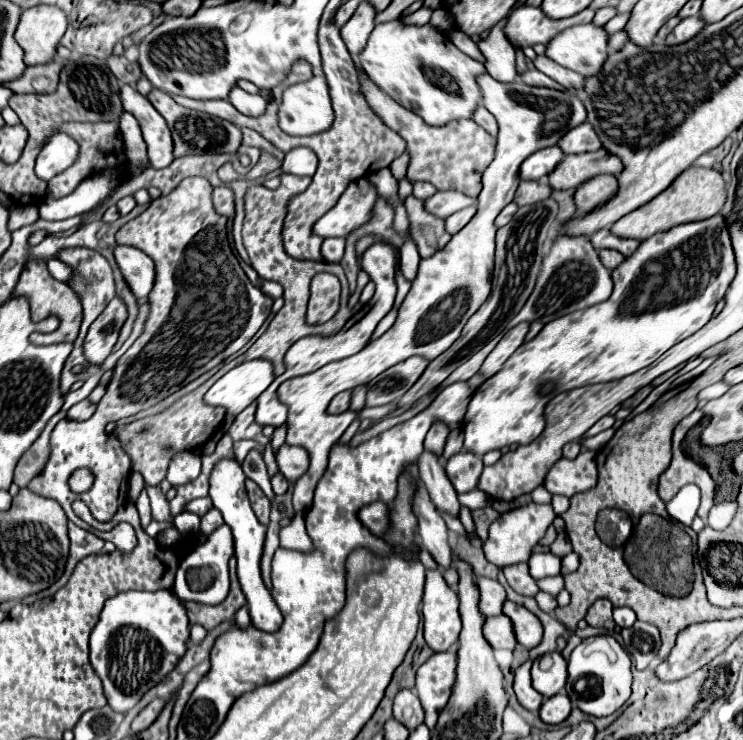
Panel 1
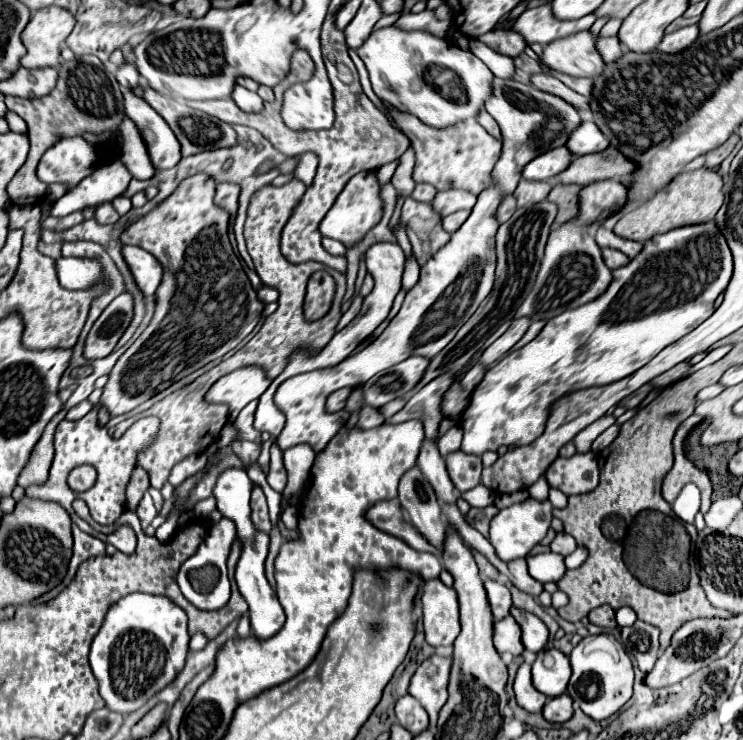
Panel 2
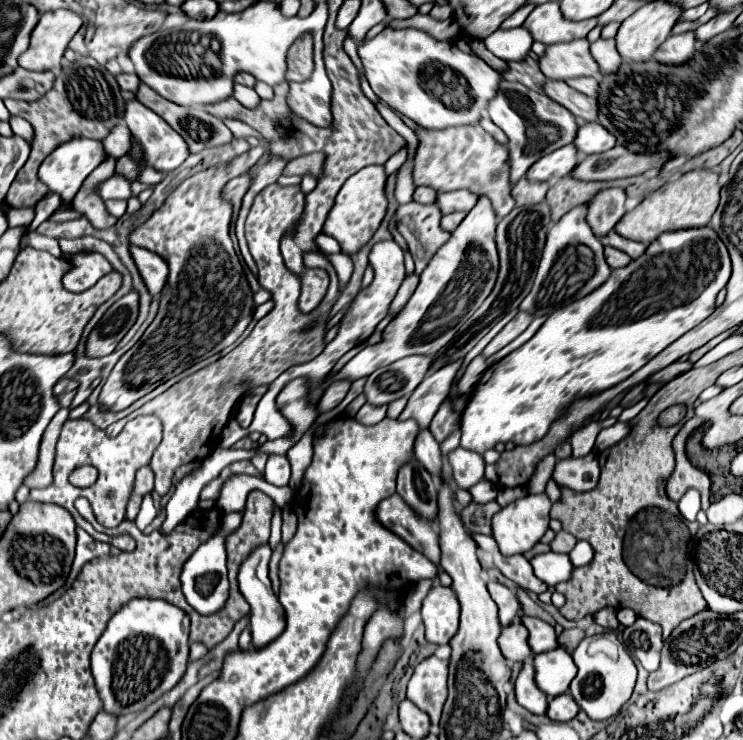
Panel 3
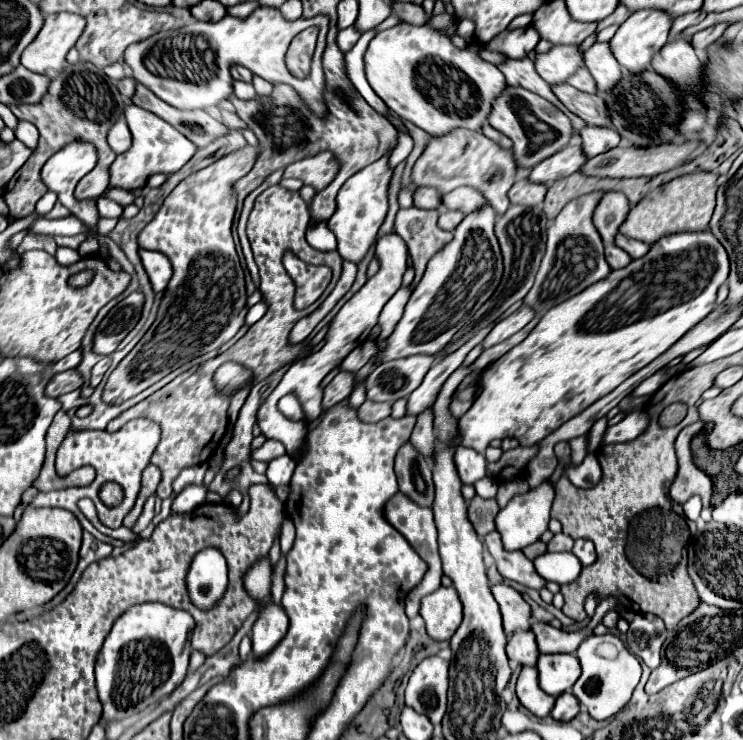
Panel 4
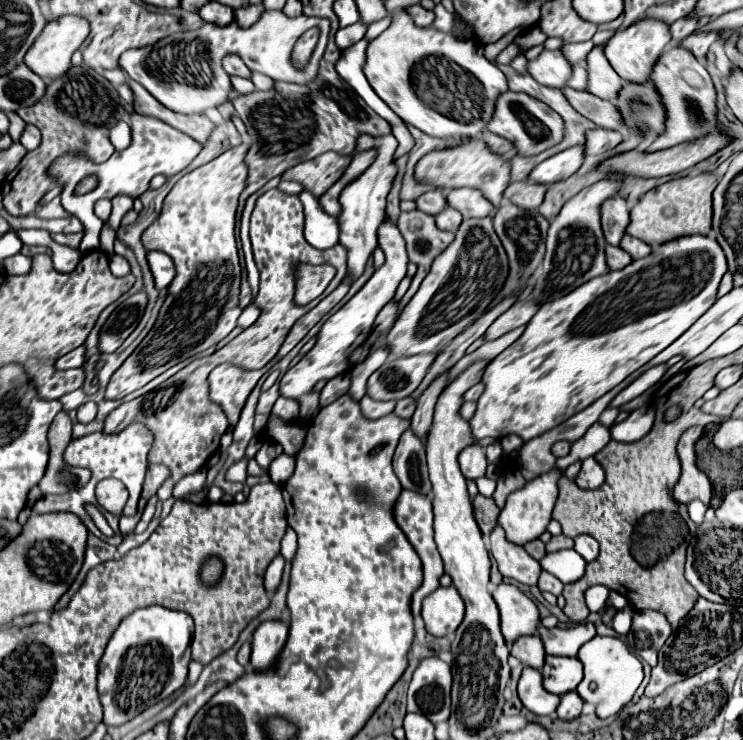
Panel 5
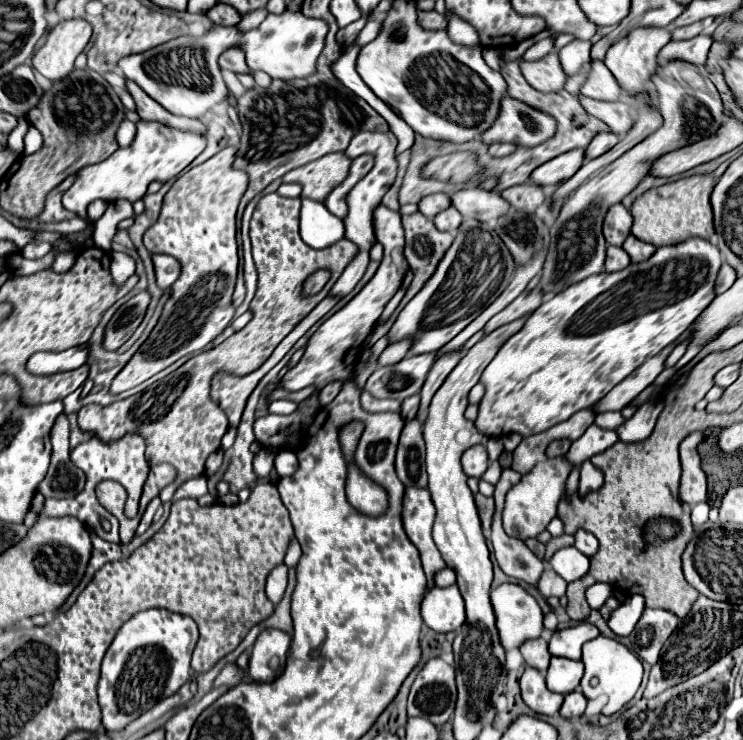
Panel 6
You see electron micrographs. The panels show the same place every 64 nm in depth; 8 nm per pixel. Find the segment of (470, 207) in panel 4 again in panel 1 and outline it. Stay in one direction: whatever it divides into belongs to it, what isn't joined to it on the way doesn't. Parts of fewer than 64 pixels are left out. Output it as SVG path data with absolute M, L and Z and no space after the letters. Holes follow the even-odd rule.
M436 192L434 196L426 198L424 200L424 208L438 216L438 218L448 218L450 214L454 214L456 210L462 210L464 206L472 206L476 200L474 198L468 198L460 192Z

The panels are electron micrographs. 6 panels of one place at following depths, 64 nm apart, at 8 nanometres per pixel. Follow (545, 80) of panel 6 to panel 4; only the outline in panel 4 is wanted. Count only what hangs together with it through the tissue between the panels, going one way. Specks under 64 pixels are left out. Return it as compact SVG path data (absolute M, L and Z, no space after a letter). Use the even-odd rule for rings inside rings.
M576 44L552 46L548 52L536 56L536 70L548 84L566 82L576 70L584 66L584 52Z

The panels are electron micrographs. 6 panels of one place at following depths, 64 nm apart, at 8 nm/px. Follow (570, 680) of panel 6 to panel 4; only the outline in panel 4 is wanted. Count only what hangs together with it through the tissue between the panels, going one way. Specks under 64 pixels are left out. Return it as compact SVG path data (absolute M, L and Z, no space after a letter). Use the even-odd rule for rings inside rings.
M540 654L536 662L536 670L538 670L540 688L550 696L560 696L572 690L572 684L580 676L580 662L572 654Z

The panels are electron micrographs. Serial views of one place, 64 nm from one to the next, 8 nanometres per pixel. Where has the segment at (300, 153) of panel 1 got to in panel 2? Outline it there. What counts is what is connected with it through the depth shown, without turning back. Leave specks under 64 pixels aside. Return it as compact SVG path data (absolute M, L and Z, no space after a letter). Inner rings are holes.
M302 152L296 156L296 168L294 168L292 176L302 180L306 186L310 186L314 180L314 174L316 174L316 166L318 166L318 156L312 152Z

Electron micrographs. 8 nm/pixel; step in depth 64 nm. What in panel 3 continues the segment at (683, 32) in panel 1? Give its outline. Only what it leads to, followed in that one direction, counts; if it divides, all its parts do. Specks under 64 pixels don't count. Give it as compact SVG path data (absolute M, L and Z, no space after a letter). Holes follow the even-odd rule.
M694 32L668 36L654 52L654 58L664 64L682 64L684 60L690 60L690 56L694 54L694 44L696 44Z

